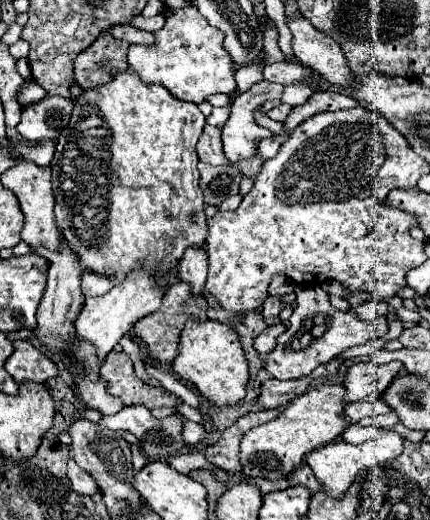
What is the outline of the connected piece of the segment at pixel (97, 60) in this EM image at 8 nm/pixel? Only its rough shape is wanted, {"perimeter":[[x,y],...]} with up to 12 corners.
{"perimeter":[[108,32],[82,52],[76,84],[94,90],[128,70],[128,44]]}

